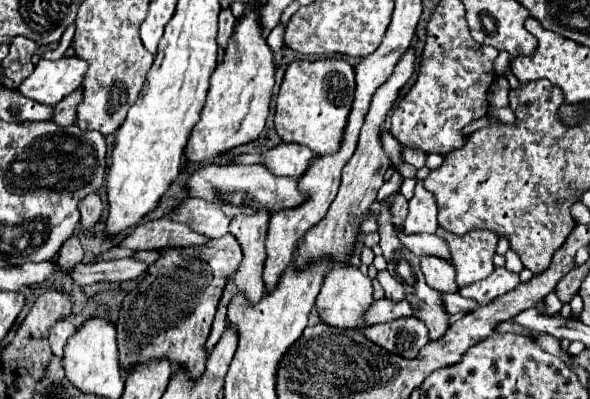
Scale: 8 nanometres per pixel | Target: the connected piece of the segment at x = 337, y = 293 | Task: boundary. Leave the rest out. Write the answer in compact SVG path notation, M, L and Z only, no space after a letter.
M337 264L323 280L321 292L319 292L317 302L315 302L315 310L325 324L339 326L339 328L359 328L359 326L363 326L363 322L361 322L363 312L373 302L371 292L373 292L373 288L371 288L371 278L369 276L363 276L351 264Z

